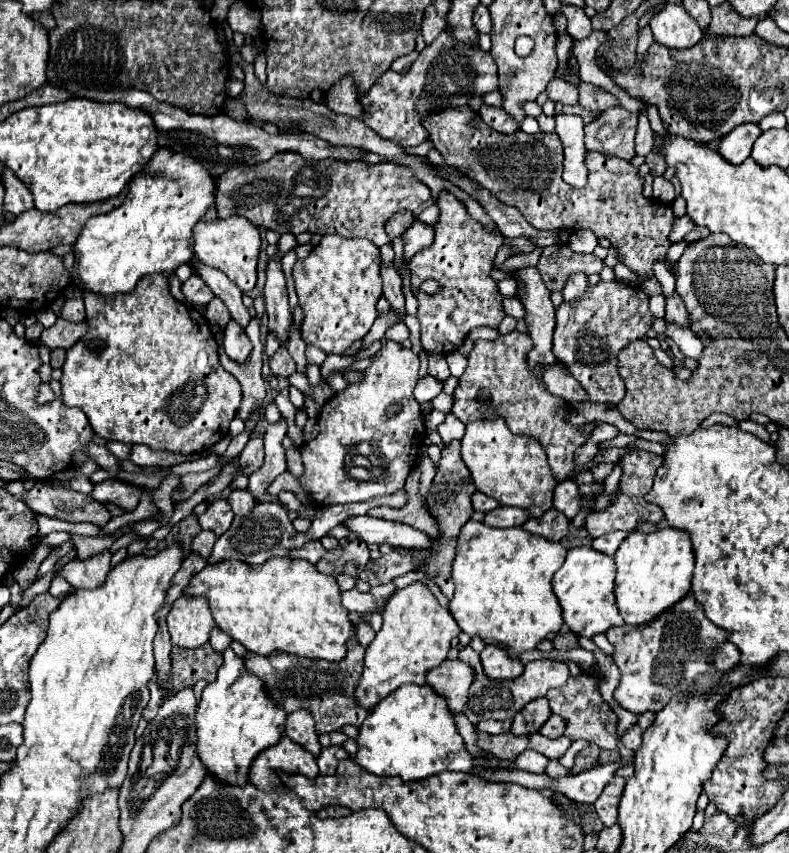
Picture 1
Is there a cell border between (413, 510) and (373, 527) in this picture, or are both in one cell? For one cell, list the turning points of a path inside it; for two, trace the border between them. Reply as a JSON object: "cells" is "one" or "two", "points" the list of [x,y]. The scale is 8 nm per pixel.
{"cells":"two","points":[[367,515],[371,518],[387,519],[408,524],[424,532],[432,539]]}

